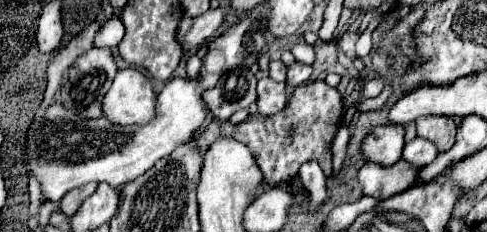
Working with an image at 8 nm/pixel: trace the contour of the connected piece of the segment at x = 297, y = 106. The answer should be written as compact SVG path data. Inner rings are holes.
M323 80L307 82L295 88L293 98L289 100L287 108L269 116L269 118L253 118L237 126L233 138L245 142L255 156L265 182L271 186L285 186L285 182L293 180L303 162L317 160L323 172L331 174L331 138L341 120L341 94L337 88L327 86ZM287 130L295 130L295 140L287 136Z

